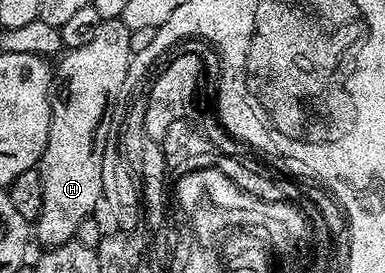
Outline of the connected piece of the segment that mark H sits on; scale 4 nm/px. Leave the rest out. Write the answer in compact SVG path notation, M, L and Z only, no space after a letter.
M123 19L101 20L98 34L94 34L94 39L87 46L78 46L65 51L59 57L60 68L58 64L54 72L58 87L55 89L52 101L50 134L38 165L40 176L44 179L42 182L44 193L40 217L34 221L34 236L44 243L45 249L57 248L59 244L73 239L78 226L82 226L82 222L95 213L92 211L95 210L96 203L101 203L103 150L106 147L106 136L114 132L111 124L112 111L115 110L116 103L119 102L120 95L128 84L128 71L134 55L130 46L131 37L132 32L126 27Z

